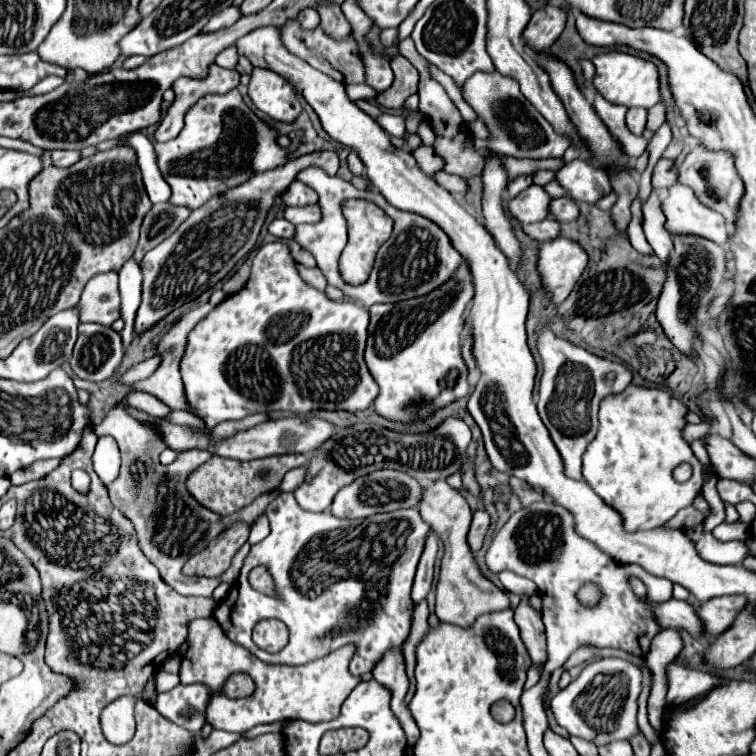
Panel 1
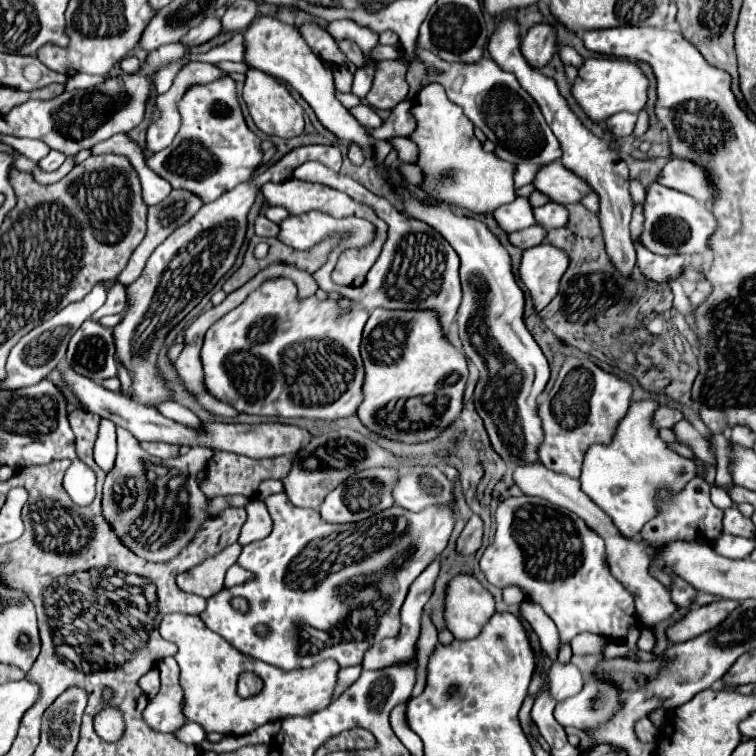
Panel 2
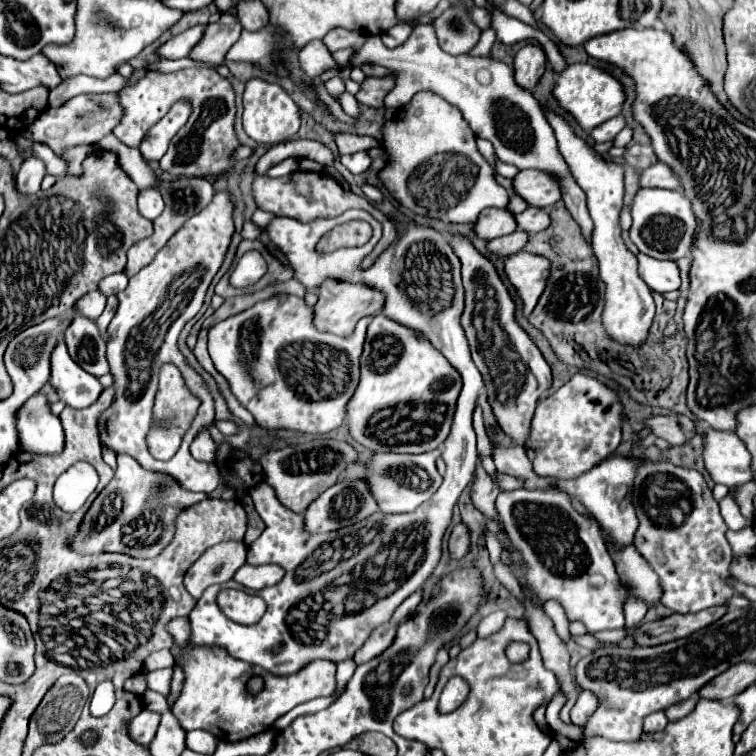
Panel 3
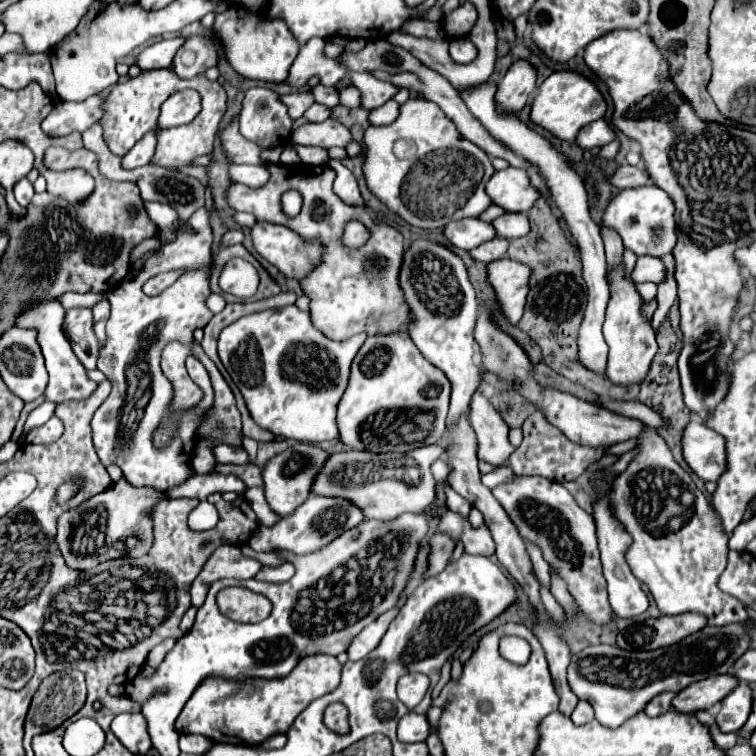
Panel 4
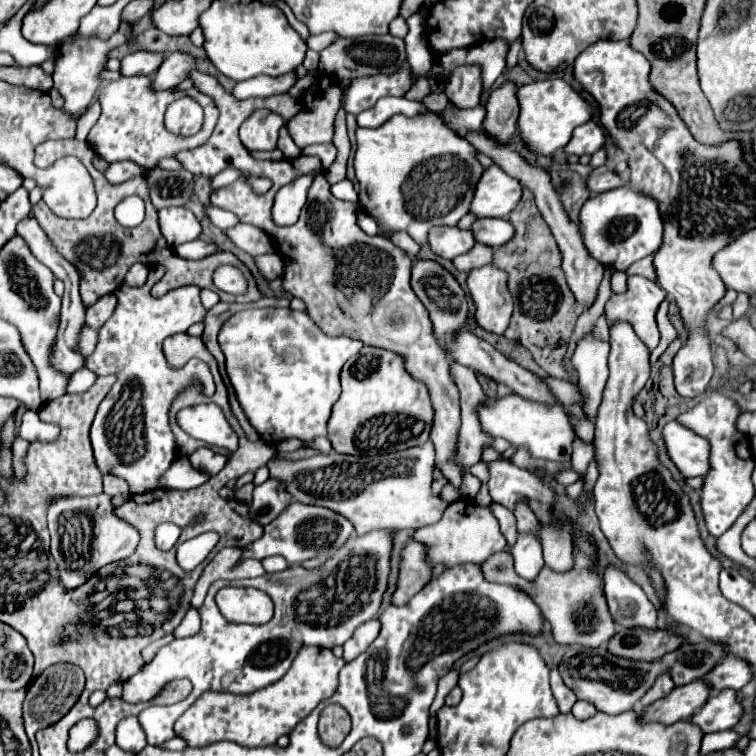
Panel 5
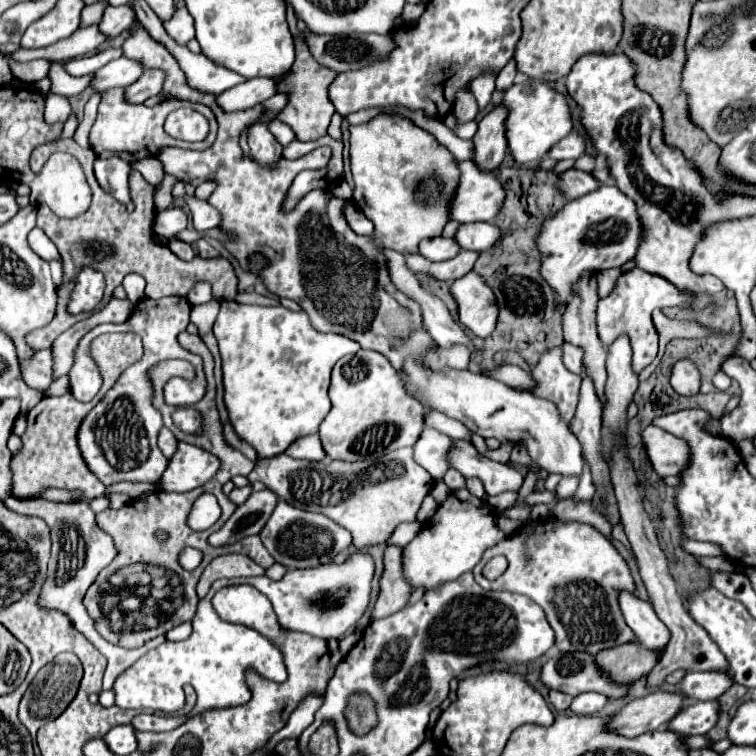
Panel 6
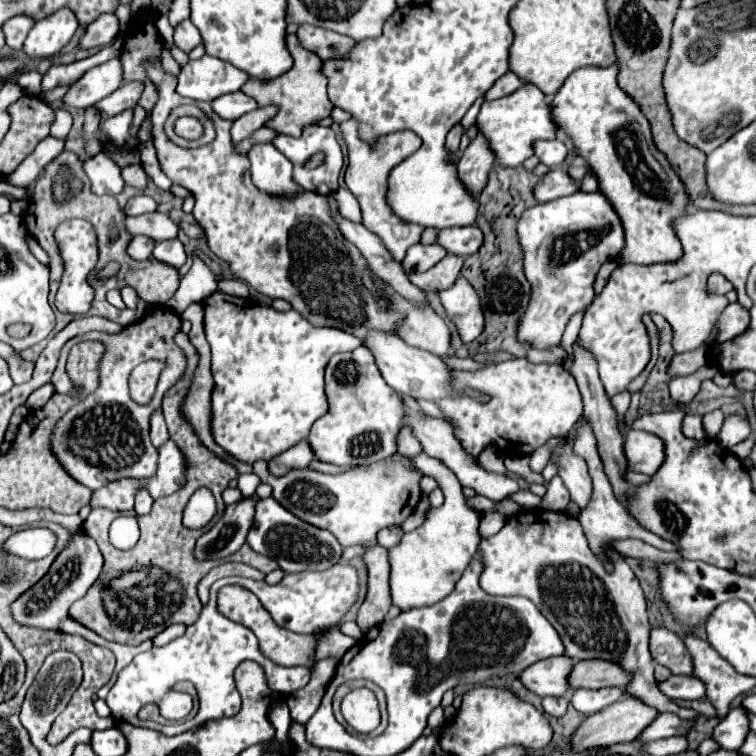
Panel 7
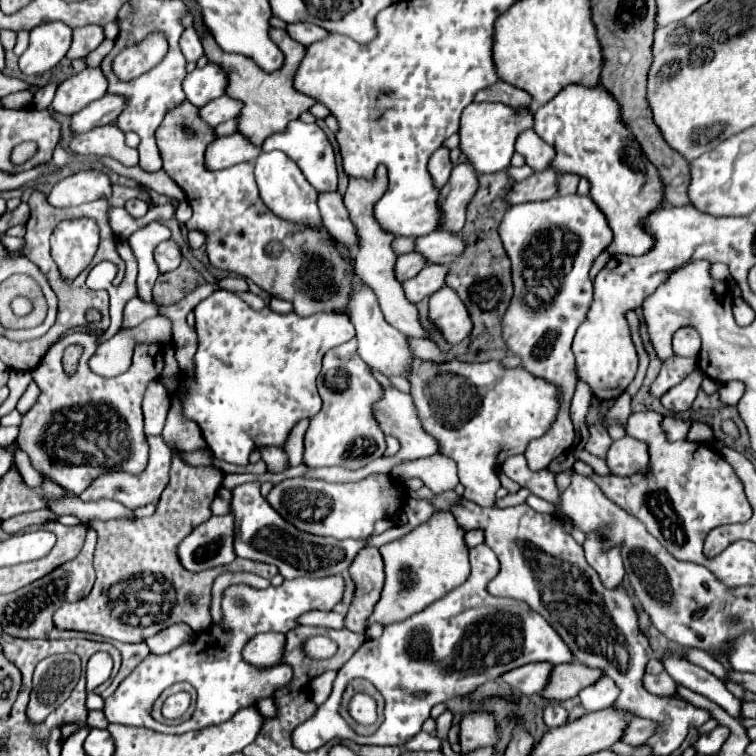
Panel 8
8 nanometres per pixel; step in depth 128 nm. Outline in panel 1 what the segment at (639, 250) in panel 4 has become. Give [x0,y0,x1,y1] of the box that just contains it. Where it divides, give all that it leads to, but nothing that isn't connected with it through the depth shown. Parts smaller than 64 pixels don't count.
[662,186,728,244]

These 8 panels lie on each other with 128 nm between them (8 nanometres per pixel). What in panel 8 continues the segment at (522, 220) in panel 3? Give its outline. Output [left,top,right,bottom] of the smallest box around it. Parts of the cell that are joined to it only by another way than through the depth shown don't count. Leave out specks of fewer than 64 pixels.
[416,230,464,264]

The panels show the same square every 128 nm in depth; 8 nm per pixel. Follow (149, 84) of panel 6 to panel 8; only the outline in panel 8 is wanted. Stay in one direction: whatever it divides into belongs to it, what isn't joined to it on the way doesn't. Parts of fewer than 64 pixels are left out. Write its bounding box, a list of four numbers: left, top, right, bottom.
[72,94,128,134]

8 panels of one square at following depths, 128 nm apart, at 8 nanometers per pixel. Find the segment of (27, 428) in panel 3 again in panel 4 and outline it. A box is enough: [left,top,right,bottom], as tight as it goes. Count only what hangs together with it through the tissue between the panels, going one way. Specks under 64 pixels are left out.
[26,416,64,444]

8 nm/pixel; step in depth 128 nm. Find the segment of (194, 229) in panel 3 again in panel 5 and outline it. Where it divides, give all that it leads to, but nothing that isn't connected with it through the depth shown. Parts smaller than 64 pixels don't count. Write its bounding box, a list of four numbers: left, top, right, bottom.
[86,266,214,494]

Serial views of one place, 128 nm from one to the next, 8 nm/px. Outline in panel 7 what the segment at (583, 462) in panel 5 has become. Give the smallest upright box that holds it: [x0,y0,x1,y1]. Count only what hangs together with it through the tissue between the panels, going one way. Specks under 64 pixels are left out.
[540,478,570,512]

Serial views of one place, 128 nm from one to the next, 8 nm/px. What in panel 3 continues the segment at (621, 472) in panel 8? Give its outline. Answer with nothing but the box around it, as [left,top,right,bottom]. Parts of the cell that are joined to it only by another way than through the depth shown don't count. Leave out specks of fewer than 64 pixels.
[704,428,752,488]

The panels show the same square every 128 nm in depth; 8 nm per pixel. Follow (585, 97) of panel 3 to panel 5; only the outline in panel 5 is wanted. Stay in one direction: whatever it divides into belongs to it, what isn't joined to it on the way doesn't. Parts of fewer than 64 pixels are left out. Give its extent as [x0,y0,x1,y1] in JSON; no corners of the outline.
[518,78,592,154]

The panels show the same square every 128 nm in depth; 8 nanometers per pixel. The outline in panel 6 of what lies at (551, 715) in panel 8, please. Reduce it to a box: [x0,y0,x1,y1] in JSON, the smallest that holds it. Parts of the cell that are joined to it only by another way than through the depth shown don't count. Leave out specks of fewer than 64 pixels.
[548,690,572,712]

